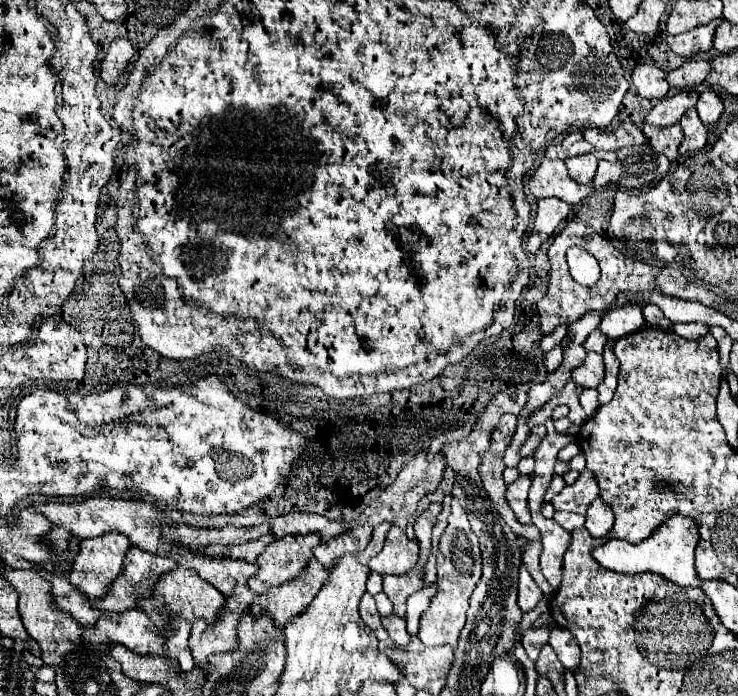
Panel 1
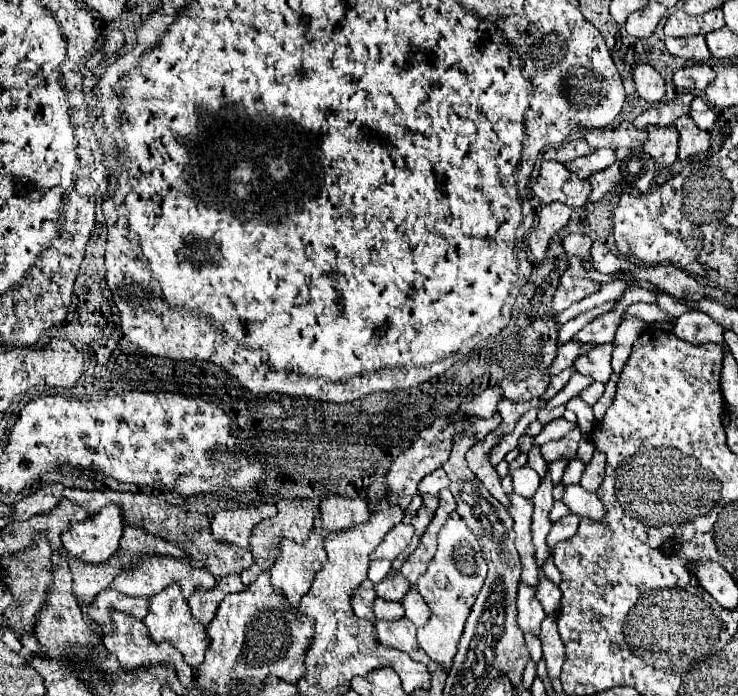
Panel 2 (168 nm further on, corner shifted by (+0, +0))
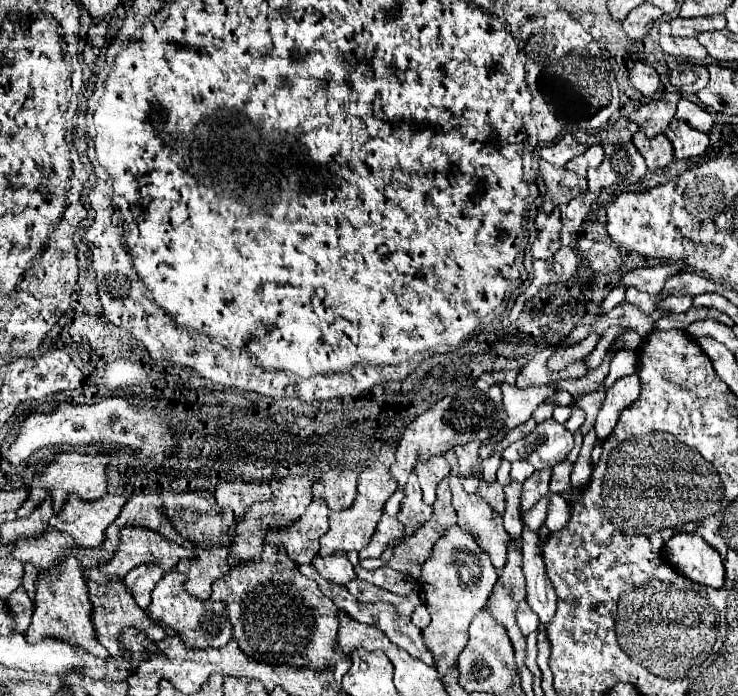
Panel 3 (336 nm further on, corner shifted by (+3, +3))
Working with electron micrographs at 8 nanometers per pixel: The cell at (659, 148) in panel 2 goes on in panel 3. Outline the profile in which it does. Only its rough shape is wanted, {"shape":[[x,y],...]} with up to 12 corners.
{"shape":[[665,134],[633,136],[633,144],[649,170],[673,160],[673,146]]}

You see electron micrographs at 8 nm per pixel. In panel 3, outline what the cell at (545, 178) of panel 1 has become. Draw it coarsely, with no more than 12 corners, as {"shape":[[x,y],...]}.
{"shape":[[539,160],[545,194],[555,206],[587,190],[587,180]]}

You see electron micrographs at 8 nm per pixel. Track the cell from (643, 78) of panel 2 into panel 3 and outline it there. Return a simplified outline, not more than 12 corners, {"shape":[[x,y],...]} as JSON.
{"shape":[[637,62],[629,80],[643,96],[655,96],[661,80],[653,66]]}

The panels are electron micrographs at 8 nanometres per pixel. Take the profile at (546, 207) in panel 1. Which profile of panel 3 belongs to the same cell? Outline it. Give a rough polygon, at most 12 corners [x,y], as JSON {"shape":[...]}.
{"shape":[[559,208],[539,212],[533,258],[549,260],[561,246]]}

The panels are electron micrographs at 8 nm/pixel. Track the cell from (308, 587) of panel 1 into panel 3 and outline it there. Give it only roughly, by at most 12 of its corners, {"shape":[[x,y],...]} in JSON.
{"shape":[[313,500],[295,524],[269,532],[295,564],[311,564],[329,528],[325,502]]}

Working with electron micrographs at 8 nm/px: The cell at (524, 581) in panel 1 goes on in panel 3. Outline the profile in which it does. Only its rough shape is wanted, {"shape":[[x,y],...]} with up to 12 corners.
{"shape":[[519,602],[515,618],[525,636],[539,630],[539,618],[527,602]]}

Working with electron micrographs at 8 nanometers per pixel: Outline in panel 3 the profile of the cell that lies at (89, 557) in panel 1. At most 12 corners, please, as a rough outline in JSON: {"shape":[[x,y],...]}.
{"shape":[[69,496],[49,526],[79,548],[97,548],[117,520],[123,496],[93,502]]}

